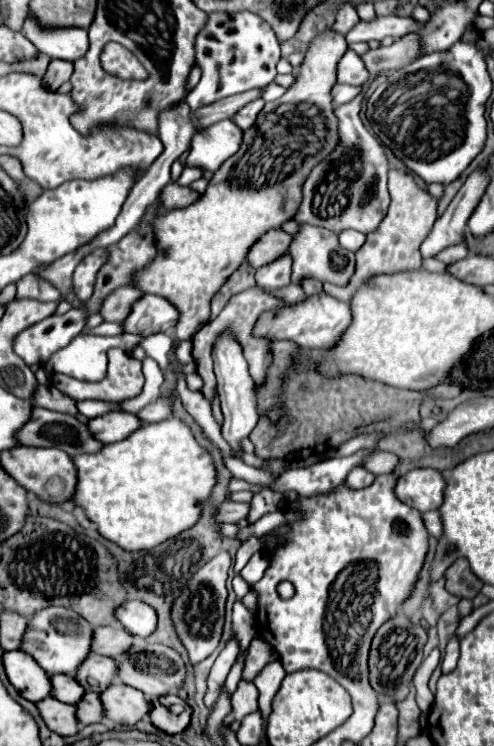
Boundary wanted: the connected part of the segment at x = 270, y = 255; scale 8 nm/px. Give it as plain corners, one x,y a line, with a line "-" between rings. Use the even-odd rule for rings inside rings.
284,230
268,232
260,238
258,244
252,246
252,252
248,252
248,264
252,264
254,268
262,268
262,266
282,258
284,254
288,254
290,244
292,244
292,236
288,232
284,232

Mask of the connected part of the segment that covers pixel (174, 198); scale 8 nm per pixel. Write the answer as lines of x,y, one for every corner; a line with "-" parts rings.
166,184
164,192
160,192
160,196
164,196
164,208
174,210
174,208
186,208
190,204
194,204
200,194
196,190
192,190
190,186
180,186
180,184

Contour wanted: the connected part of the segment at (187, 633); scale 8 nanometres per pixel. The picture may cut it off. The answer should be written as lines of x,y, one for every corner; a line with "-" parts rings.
220,552
214,560
204,564
182,588
182,596
176,600
176,608
172,608
172,618
176,620
176,630
182,644
188,650
190,662
196,664
208,658
218,646
222,626
224,626
224,604
226,604
226,578
230,568
228,552

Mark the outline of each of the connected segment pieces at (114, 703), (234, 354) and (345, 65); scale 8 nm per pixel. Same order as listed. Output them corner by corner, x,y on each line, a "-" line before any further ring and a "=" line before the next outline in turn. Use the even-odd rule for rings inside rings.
116,680
108,690
102,692
106,718
120,726
134,726
144,716
150,714
152,704
144,696
144,692
138,692
136,688
=
230,334
220,336
220,340
216,342
214,350
212,350
212,358
214,358
214,374
218,380
218,396
220,396
220,408
224,414
224,422
222,422
222,438
230,444
232,448
232,456
238,458
238,454
242,452
242,440
250,436
250,432
256,428
258,424
258,410
256,410
256,388
254,382
248,374
248,366
242,354
240,344
236,342
236,338
232,338
=
348,50
338,64
338,82
350,86
364,86
368,80
370,80
370,72
364,60
354,50

